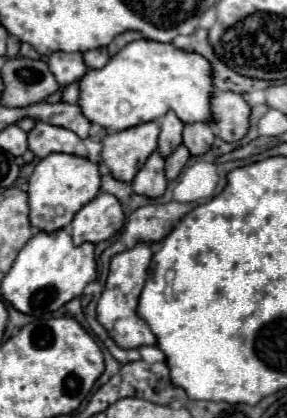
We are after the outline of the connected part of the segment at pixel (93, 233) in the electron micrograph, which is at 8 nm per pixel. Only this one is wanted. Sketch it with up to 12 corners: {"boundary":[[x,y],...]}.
{"boundary":[[98,193],[70,223],[74,245],[100,243],[124,225],[116,197]]}

